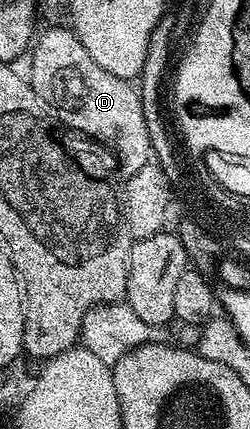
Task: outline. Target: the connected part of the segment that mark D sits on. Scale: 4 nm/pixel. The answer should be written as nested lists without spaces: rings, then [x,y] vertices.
[[[68,26],[43,31],[36,36],[28,56],[27,78],[35,93],[39,93],[50,112],[58,120],[61,118],[60,122],[66,128],[112,148],[119,160],[120,170],[125,171],[126,176],[139,173],[143,165],[150,163],[153,155],[140,90],[130,80],[115,77],[115,73],[107,73],[107,69],[95,65],[91,53],[83,49],[83,41],[79,41]]]

